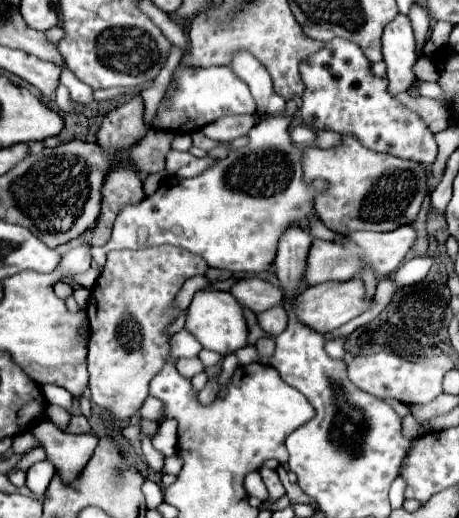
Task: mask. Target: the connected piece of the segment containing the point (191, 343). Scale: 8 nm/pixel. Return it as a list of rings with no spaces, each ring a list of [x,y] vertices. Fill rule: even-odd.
[[[182,329],[172,337],[172,357],[192,357],[194,353],[198,353],[202,347],[198,343],[198,339],[188,331]]]

